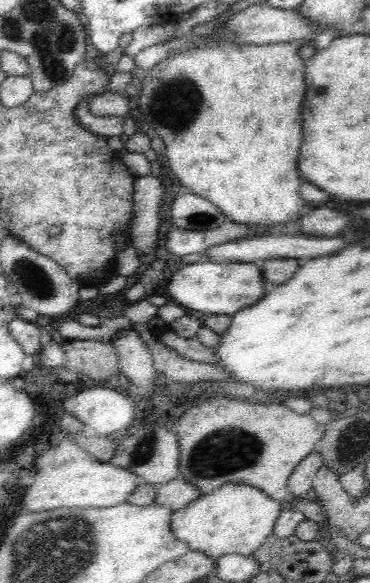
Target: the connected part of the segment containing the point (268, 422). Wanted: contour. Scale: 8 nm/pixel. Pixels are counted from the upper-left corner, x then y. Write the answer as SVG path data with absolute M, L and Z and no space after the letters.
M228 394L222 396L211 396L211 397L201 397L198 396L196 399L190 401L190 407L182 413L179 417L178 427L175 426L174 432L177 435L177 440L179 443L179 475L183 477L188 483L197 487L200 492L200 496L204 493L210 493L214 491L220 485L224 483L243 483L244 485L251 485L252 487L257 487L261 489L264 493L268 494L268 497L280 501L284 504L291 499L287 490L288 478L294 467L314 451L315 443L324 435L325 425L314 421L314 418L310 414L298 414L293 410L290 410L285 404L278 404L275 402L270 403L270 405L254 405L254 403L249 402L248 400L242 400L240 398L228 398Z

